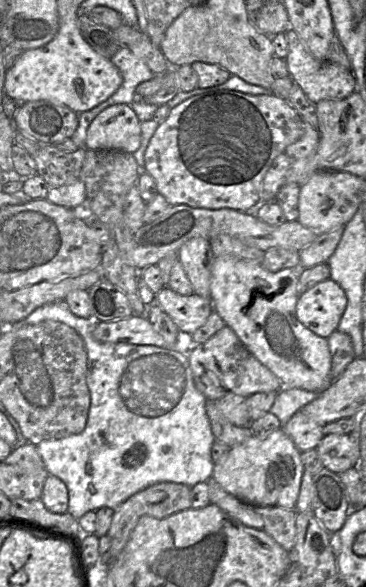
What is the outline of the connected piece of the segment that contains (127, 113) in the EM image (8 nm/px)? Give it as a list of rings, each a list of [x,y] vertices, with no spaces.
[[[128,104],[105,108],[87,129],[87,150],[119,150],[134,153],[141,145],[141,121]]]

